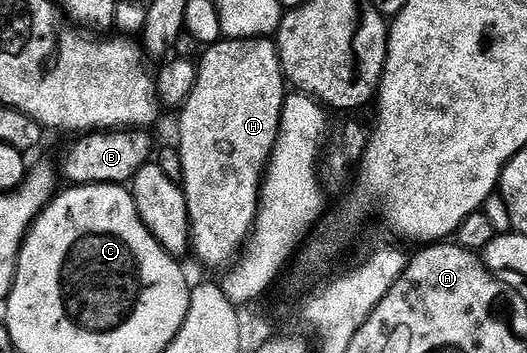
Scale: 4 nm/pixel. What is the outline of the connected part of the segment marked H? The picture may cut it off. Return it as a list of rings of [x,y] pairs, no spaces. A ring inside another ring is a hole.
[[[224,38],[210,45],[198,57],[195,85],[178,116],[179,160],[183,163],[181,187],[193,225],[193,248],[196,253],[199,251],[201,259],[227,260],[246,245],[255,215],[259,212],[261,185],[279,137],[283,102],[288,95],[289,84],[284,77],[283,64],[279,60],[279,49],[274,39]]]

